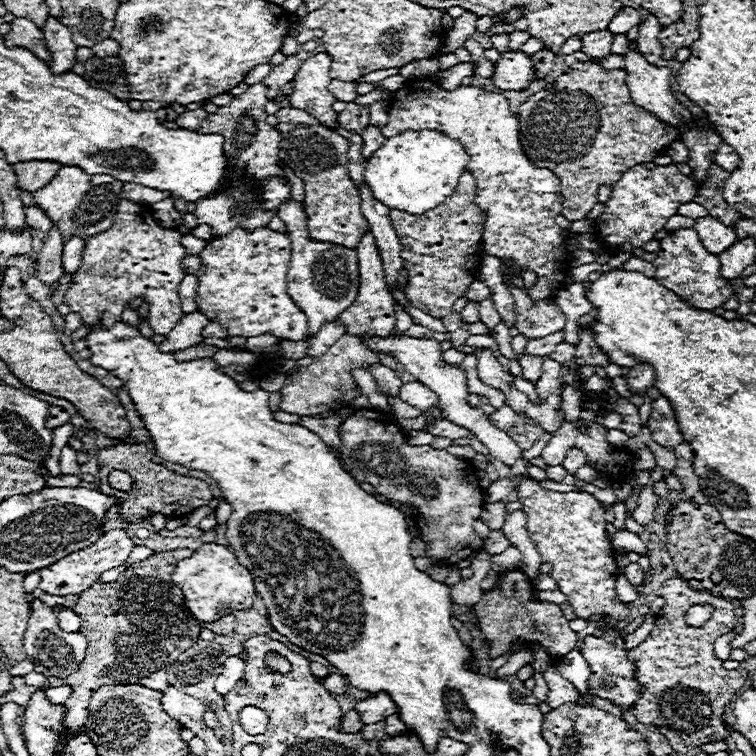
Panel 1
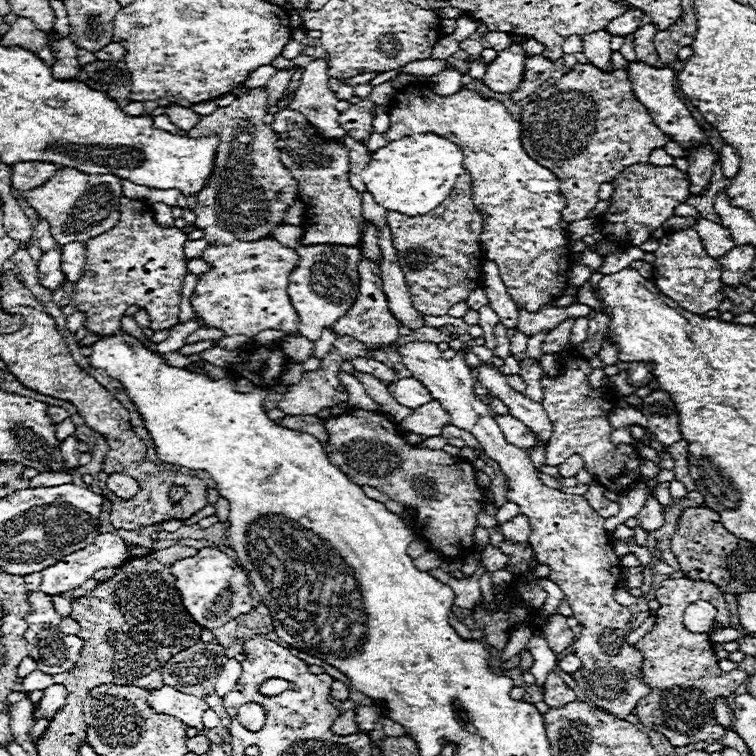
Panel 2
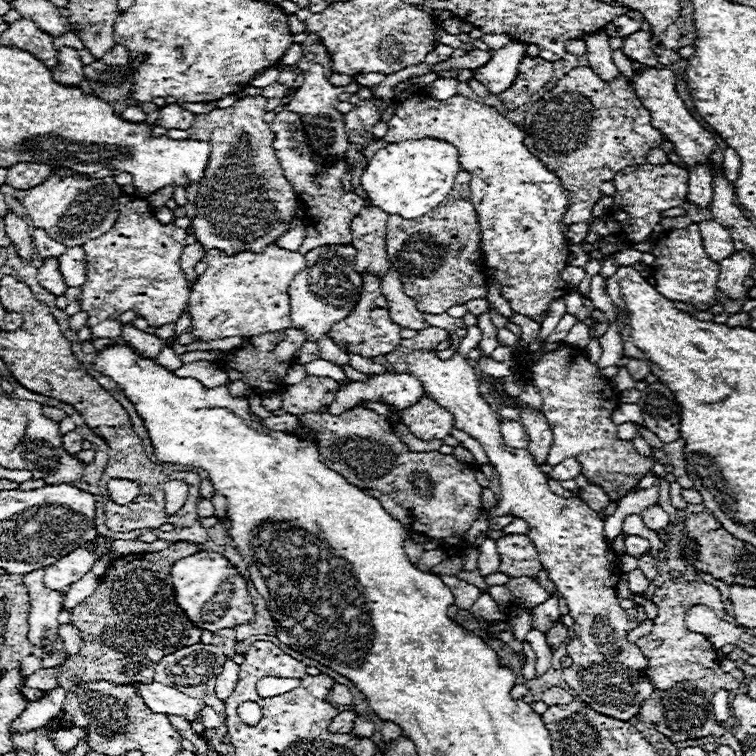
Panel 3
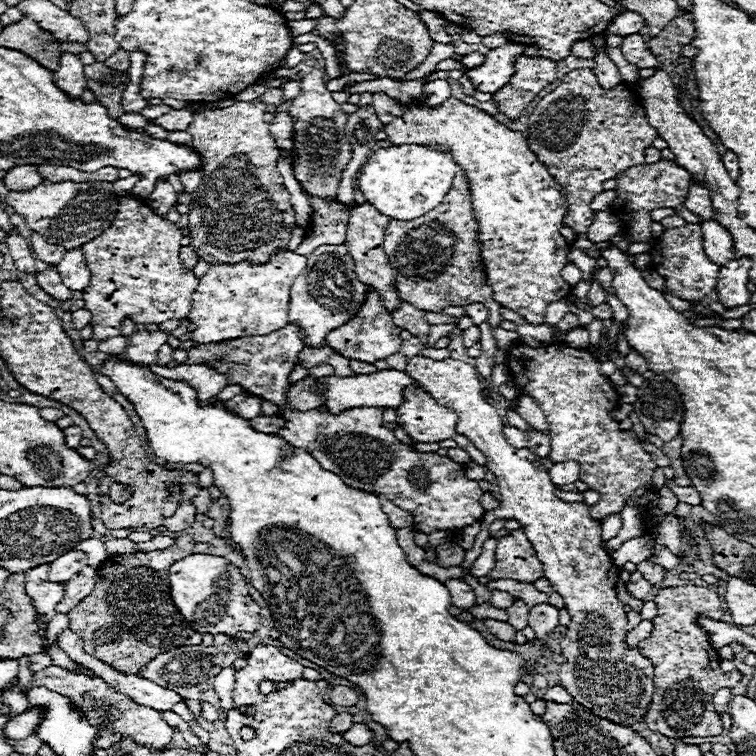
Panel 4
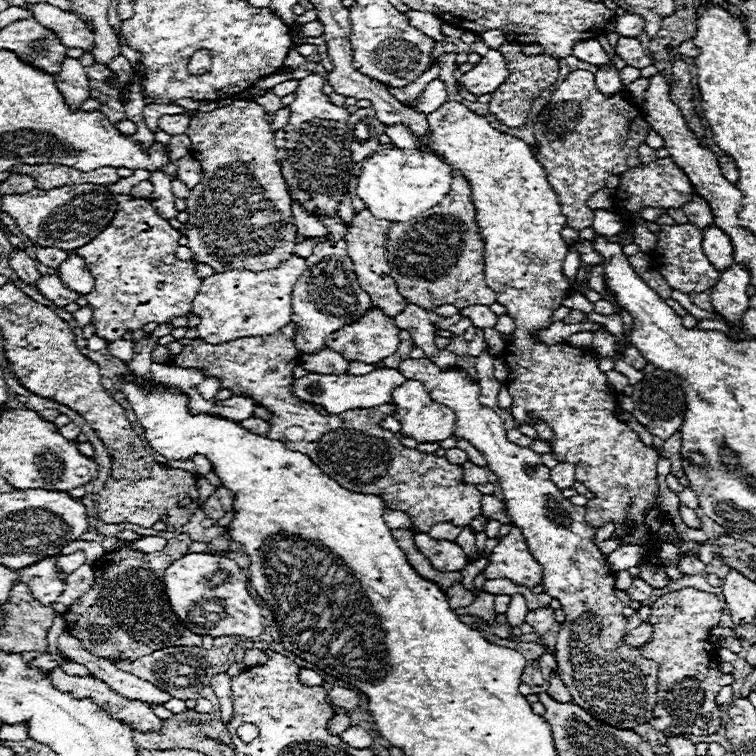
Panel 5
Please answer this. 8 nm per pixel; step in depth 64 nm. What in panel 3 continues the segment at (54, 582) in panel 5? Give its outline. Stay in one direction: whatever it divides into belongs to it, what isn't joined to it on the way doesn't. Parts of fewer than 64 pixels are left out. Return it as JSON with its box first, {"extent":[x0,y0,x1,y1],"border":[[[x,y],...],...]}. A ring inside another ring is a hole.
{"extent":[24,570,70,670],"border":[[[34,570],[34,572],[24,576],[24,582],[28,586],[28,594],[30,594],[30,606],[32,606],[30,616],[28,616],[28,624],[30,624],[28,642],[32,644],[32,654],[42,660],[42,668],[56,668],[58,670],[64,666],[66,658],[70,656],[64,648],[64,640],[58,634],[58,614],[60,614],[60,602],[64,596],[58,590],[44,588],[42,576],[44,576],[44,570]]]}

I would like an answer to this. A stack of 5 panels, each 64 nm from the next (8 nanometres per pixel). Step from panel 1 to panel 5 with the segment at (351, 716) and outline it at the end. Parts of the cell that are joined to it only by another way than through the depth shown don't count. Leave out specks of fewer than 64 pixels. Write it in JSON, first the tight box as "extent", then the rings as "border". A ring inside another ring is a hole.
{"extent":[328,714,350,736],"border":[[[336,714],[332,718],[332,722],[328,722],[328,732],[340,736],[344,730],[348,730],[348,726],[350,726],[350,716],[348,714]]]}

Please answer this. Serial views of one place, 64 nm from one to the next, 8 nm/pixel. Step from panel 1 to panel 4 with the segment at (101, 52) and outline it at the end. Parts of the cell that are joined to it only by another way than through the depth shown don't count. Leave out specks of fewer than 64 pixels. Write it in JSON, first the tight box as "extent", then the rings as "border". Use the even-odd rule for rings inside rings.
{"extent":[106,48,130,72],"border":[[[120,48],[120,50],[116,50],[116,52],[108,58],[106,64],[112,66],[112,68],[116,68],[116,70],[120,70],[120,72],[126,72],[128,66],[130,66],[130,56],[128,56],[126,50]]]}

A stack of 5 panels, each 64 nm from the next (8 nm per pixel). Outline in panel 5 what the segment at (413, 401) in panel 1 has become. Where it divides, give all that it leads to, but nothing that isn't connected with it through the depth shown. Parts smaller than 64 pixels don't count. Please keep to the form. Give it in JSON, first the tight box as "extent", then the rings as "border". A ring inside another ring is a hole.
{"extent":[292,368,406,414],"border":[[[376,368],[370,374],[364,376],[350,376],[350,374],[306,374],[298,380],[294,380],[292,384],[292,394],[298,396],[300,400],[324,406],[330,414],[340,414],[346,410],[354,410],[354,408],[376,408],[382,404],[394,404],[392,398],[392,390],[396,386],[400,386],[402,382],[406,382],[406,378],[394,370],[394,368]]]}

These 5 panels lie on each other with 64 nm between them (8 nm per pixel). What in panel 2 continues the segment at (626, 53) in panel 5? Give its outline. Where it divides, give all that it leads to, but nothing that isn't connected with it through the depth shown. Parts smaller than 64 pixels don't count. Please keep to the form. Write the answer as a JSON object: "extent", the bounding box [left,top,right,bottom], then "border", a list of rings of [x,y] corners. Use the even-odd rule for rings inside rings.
{"extent":[634,22,658,66],"border":[[[648,22],[644,24],[642,28],[638,28],[634,32],[634,52],[636,52],[636,58],[650,64],[650,66],[656,66],[658,62],[658,52],[654,48],[654,34],[658,32],[658,28],[654,26],[654,22]]]}

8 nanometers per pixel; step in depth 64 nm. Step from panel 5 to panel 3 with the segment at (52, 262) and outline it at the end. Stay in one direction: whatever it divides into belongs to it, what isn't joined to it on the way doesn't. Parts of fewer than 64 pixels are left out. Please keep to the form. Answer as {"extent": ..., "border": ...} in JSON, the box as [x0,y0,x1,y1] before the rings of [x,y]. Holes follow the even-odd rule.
{"extent":[32,228,66,258],"border":[[[36,228],[34,234],[32,234],[32,238],[34,238],[34,246],[36,246],[36,250],[38,250],[38,254],[42,258],[60,256],[66,250],[66,246],[60,246],[60,242],[54,242],[42,228]]]}

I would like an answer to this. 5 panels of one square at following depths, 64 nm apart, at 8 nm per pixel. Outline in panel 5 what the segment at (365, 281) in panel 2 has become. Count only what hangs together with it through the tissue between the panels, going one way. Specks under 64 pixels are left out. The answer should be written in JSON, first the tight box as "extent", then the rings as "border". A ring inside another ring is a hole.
{"extent":[326,306,400,364],"border":[[[370,306],[360,320],[356,320],[356,322],[352,322],[352,324],[348,324],[348,326],[344,326],[344,328],[340,328],[340,330],[328,334],[328,338],[326,338],[326,348],[336,350],[336,352],[342,354],[348,362],[356,360],[356,362],[364,362],[364,364],[376,364],[376,362],[380,362],[380,360],[392,356],[392,354],[398,350],[398,346],[400,346],[398,332],[400,332],[400,328],[394,324],[394,320],[392,320],[390,316],[386,316],[386,314],[384,314],[380,308],[376,308],[376,306]]]}

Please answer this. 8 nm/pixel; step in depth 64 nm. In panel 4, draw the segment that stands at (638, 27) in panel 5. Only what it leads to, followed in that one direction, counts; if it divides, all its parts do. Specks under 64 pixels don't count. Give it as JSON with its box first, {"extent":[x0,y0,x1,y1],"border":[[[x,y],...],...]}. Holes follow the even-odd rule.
{"extent":[606,12,646,36],"border":[[[624,12],[618,14],[610,24],[606,34],[614,34],[614,36],[624,36],[624,34],[638,34],[642,28],[646,26],[644,18],[636,12]]]}

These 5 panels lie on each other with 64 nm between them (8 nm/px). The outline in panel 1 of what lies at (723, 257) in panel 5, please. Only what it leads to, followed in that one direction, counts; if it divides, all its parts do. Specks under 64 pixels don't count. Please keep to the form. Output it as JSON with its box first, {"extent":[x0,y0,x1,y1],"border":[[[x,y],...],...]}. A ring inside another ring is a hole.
{"extent":[694,216,738,254],"border":[[[712,216],[698,218],[694,224],[694,230],[700,234],[704,248],[712,254],[722,254],[728,246],[732,246],[732,242],[738,240],[734,228],[722,224],[720,220],[716,220]]]}

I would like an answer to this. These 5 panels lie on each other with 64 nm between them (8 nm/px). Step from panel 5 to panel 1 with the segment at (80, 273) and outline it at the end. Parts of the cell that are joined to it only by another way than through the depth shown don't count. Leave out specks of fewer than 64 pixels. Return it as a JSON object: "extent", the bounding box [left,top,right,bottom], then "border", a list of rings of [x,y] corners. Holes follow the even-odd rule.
{"extent":[62,236,86,274],"border":[[[72,236],[70,240],[64,242],[64,252],[62,252],[62,266],[64,272],[74,274],[82,262],[82,252],[84,252],[86,240],[80,236]]]}

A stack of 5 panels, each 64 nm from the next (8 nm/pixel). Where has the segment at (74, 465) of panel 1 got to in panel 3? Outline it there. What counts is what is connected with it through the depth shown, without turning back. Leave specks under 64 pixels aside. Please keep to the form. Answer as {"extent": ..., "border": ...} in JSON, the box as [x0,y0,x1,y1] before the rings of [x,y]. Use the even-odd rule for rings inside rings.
{"extent":[62,430,82,456],"border":[[[72,430],[72,432],[68,432],[66,436],[62,436],[62,446],[64,446],[64,450],[70,454],[70,456],[76,456],[80,450],[82,450],[82,438],[80,438],[80,434],[76,432],[76,430]]]}

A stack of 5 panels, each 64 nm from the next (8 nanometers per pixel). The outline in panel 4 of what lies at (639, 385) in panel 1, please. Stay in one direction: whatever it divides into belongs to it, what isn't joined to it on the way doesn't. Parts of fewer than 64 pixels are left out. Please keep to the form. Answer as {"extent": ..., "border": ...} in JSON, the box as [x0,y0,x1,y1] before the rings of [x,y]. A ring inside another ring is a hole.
{"extent":[626,352,648,374],"border":[[[628,352],[626,354],[626,366],[632,368],[636,374],[644,374],[648,370],[648,362],[636,352]]]}

